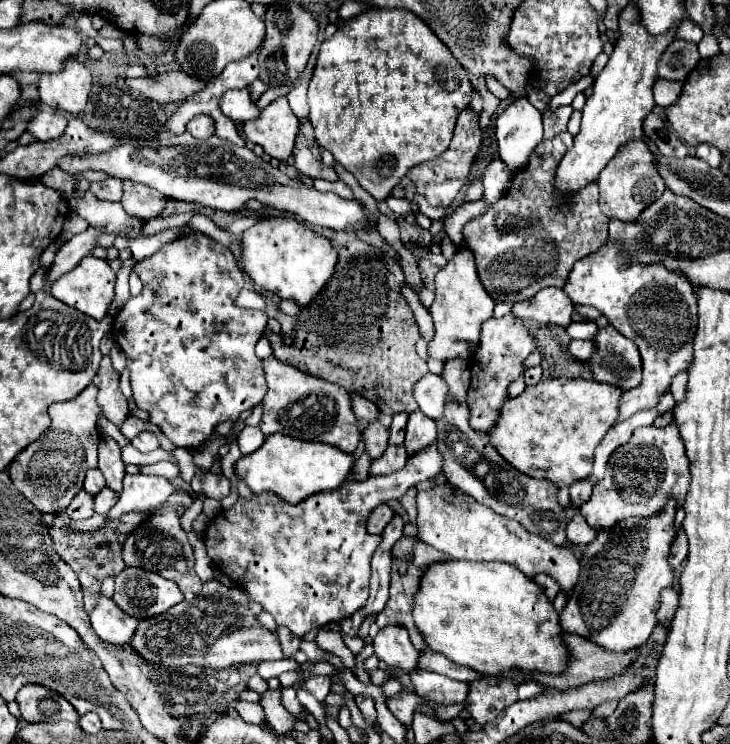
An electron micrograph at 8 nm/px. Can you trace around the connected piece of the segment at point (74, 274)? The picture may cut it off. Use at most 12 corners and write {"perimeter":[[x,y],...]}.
{"perimeter":[[87,256],[51,294],[95,320],[115,296],[107,260]]}

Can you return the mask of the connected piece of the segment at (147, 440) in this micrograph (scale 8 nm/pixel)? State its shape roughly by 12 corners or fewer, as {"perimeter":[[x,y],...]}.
{"perimeter":[[149,430],[131,440],[139,452],[159,448],[159,440]]}

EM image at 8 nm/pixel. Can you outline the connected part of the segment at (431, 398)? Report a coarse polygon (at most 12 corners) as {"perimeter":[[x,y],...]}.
{"perimeter":[[435,374],[423,376],[415,400],[429,418],[441,418],[447,384]]}

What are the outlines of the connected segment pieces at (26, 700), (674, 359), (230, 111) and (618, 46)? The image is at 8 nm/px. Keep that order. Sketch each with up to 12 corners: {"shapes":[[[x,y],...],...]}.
{"shapes":[[[39,684],[17,694],[21,718],[31,724],[79,720],[63,696]],[[617,242],[575,262],[563,290],[641,352],[619,420],[691,366],[697,294],[683,272]],[[247,88],[227,90],[219,108],[233,122],[255,120]],[[633,2],[593,82],[557,190],[595,182],[653,110],[657,62],[677,28],[653,36]]]}

